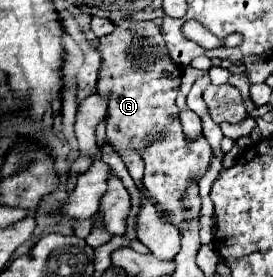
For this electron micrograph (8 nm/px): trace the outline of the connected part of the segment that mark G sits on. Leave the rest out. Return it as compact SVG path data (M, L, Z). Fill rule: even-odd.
M161 20L133 22L131 28L115 26L113 34L99 38L99 52L101 70L97 92L107 96L107 138L119 154L131 146L133 152L143 158L145 188L155 202L163 206L171 224L181 226L185 218L185 190L189 188L189 182L201 180L209 170L213 150L205 136L187 138L181 130L179 108L175 104L181 86L181 66L167 56ZM147 138L151 138L151 142L147 142Z

